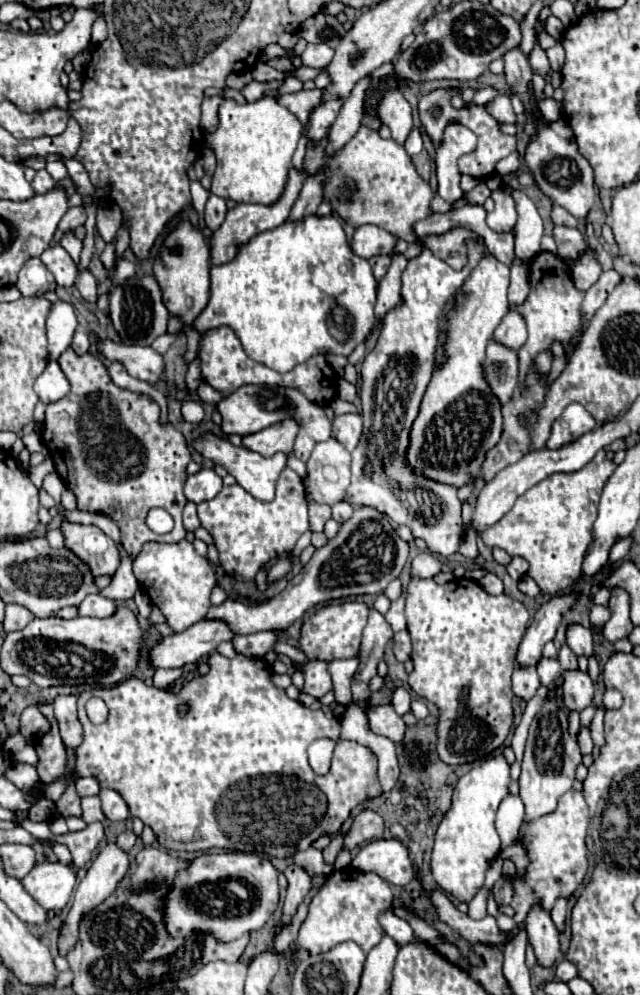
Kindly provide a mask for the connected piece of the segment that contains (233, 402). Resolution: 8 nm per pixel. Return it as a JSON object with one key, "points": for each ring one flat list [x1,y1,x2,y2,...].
{"points":[[252,384,252,386,240,386,238,390,234,390,232,394,224,396,222,402,216,404,218,406,218,412,222,416,222,432,226,436,230,434,240,434,240,436,246,436,246,434,254,434,254,432,260,432,284,418,294,418,300,422,300,432,296,438,296,458,300,458,302,462,308,460,312,448,322,442,322,440,328,440,330,434,332,434,332,424,330,420,326,418,322,406,310,402,300,390,296,388,282,388,282,386,266,386,266,384]]}

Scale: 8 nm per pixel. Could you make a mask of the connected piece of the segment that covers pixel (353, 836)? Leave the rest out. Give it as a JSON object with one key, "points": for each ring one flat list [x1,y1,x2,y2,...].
{"points":[[362,810,362,812,354,818,350,830,346,832,346,836,344,836,344,846,342,846,342,848,352,850,352,848,360,846,362,842,368,842,368,840,372,840,372,838,374,838,374,840,376,840,376,838,382,838,382,832,384,832,384,822,382,822,382,818,380,818,376,812,372,812,372,810]]}

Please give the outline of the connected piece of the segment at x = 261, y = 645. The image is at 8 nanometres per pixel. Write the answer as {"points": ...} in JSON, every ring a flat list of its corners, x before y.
{"points":[[256,636,254,640,232,640,238,654,264,658,268,652,274,650,276,642,280,642,280,636]]}

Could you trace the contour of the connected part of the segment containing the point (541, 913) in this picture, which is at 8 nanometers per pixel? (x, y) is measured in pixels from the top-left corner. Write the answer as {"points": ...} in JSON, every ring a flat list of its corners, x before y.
{"points":[[540,902,532,904,526,920,524,920,528,940,534,948,534,954,542,966,552,966,554,962,562,960,564,954,560,950,558,930,550,918,550,912,542,908]]}

